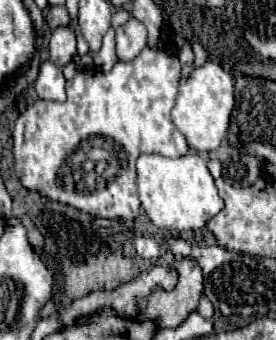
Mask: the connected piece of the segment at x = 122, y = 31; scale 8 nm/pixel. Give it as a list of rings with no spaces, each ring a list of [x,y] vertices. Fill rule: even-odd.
[[[131,17],[125,25],[117,27],[115,31],[117,43],[117,57],[119,61],[131,61],[139,55],[139,51],[147,45],[147,35],[143,35],[143,23]]]

